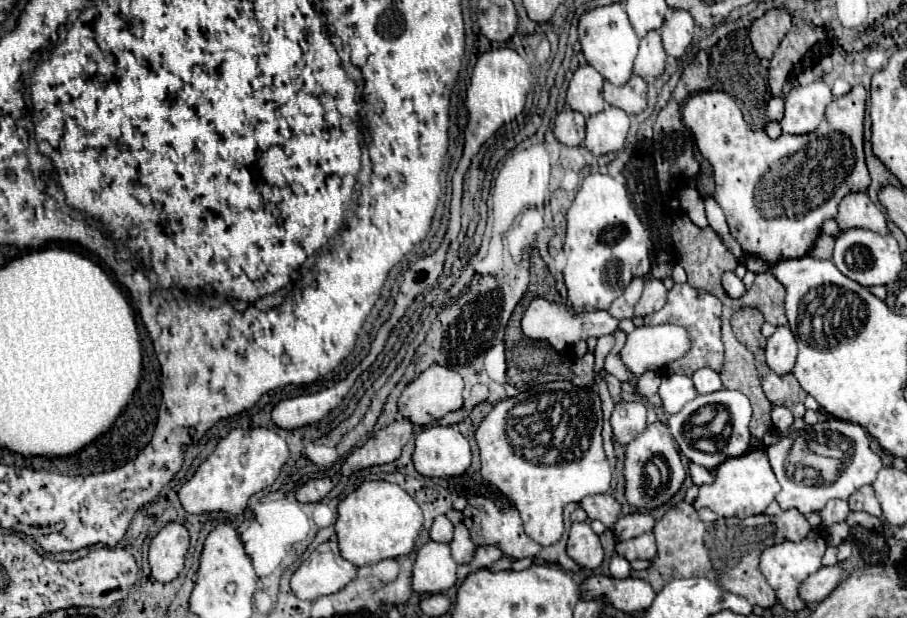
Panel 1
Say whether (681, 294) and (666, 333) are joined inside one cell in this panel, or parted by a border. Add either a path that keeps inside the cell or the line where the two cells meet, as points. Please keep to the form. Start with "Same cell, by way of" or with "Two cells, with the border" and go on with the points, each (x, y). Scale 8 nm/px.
Two cells, with the border (645, 325), (678, 324), (686, 328), (687, 334), (690, 336), (691, 347), (689, 351), (678, 360), (667, 364), (661, 372)

